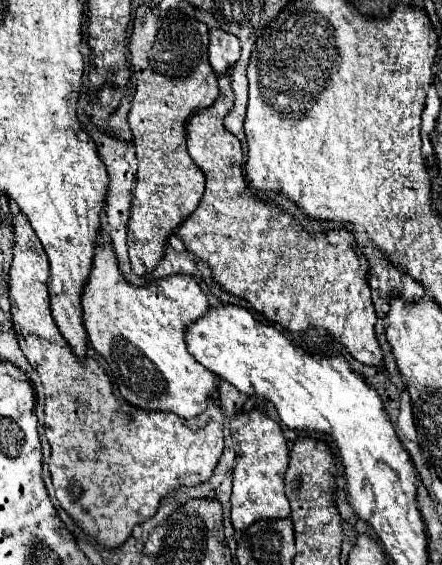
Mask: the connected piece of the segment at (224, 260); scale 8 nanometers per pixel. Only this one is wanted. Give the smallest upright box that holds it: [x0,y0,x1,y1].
[175,73,383,365]

